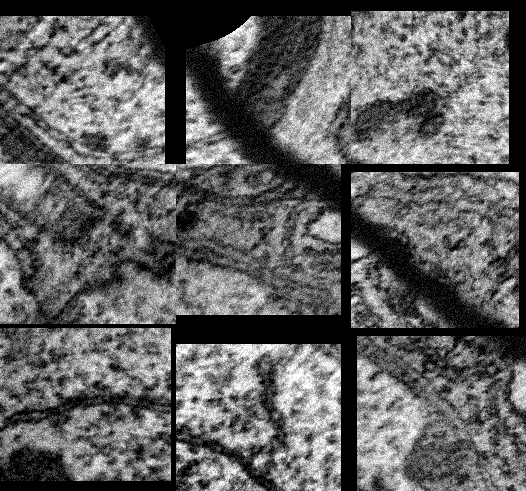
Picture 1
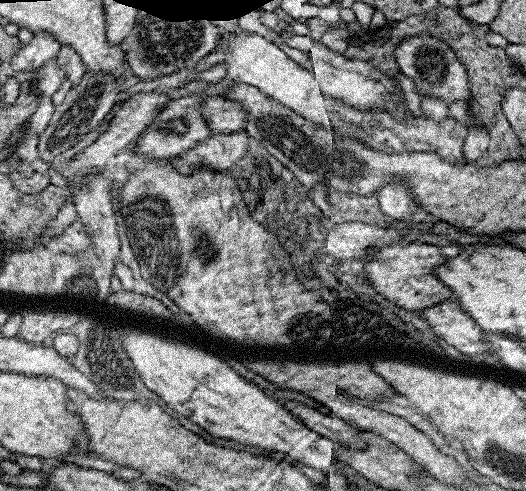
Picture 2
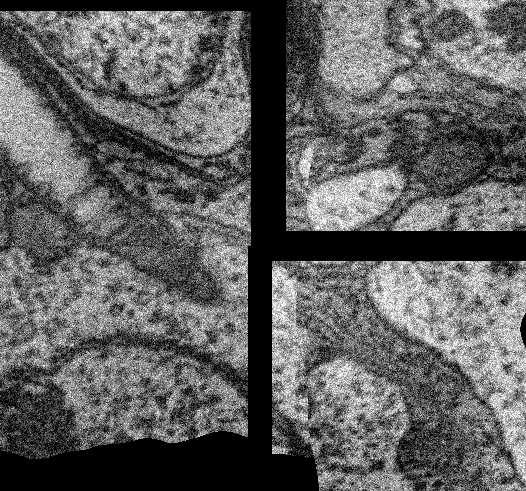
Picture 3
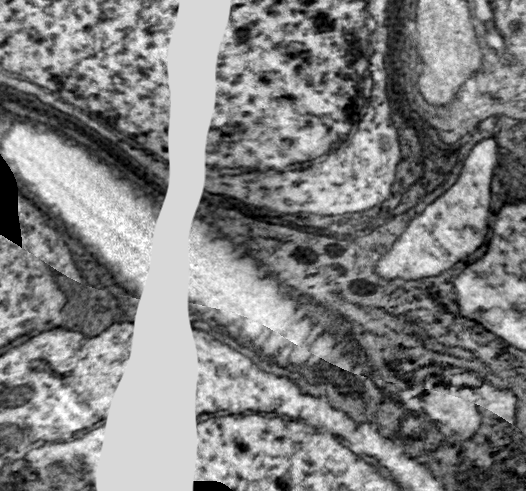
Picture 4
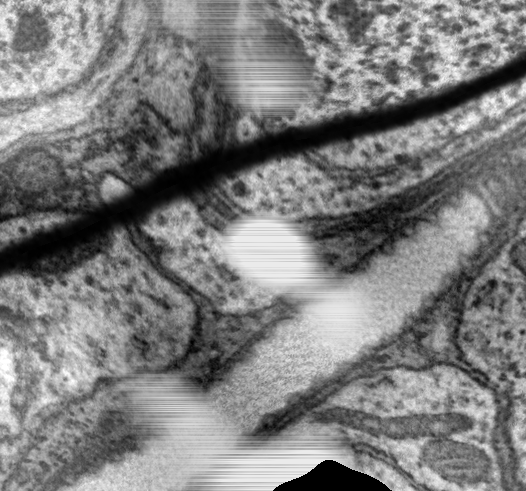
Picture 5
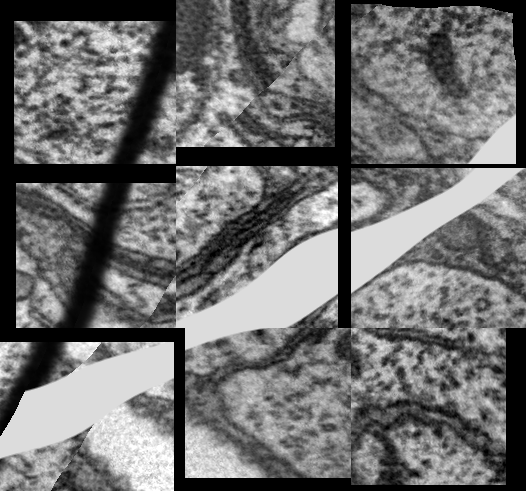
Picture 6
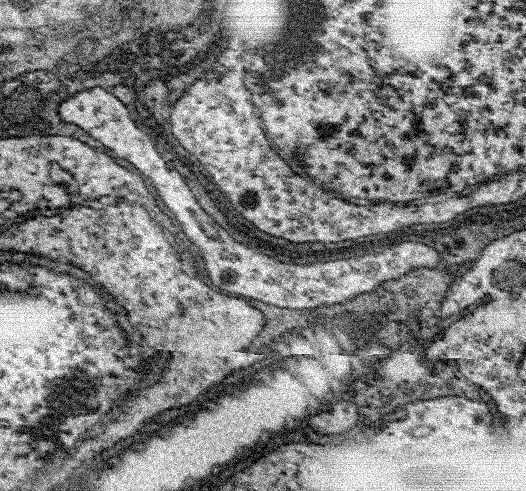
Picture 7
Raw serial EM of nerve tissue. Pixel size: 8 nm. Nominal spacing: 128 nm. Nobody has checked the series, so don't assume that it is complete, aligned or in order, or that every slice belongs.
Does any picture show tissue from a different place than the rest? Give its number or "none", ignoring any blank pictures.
2

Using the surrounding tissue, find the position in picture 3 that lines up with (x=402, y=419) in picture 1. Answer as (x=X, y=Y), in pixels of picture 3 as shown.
(x=401, y=405)

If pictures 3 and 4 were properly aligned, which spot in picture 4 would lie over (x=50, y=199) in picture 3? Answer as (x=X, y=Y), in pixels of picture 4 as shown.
(x=129, y=270)

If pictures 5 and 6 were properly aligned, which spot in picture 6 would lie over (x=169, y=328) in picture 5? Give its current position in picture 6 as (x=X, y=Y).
(x=280, y=401)

